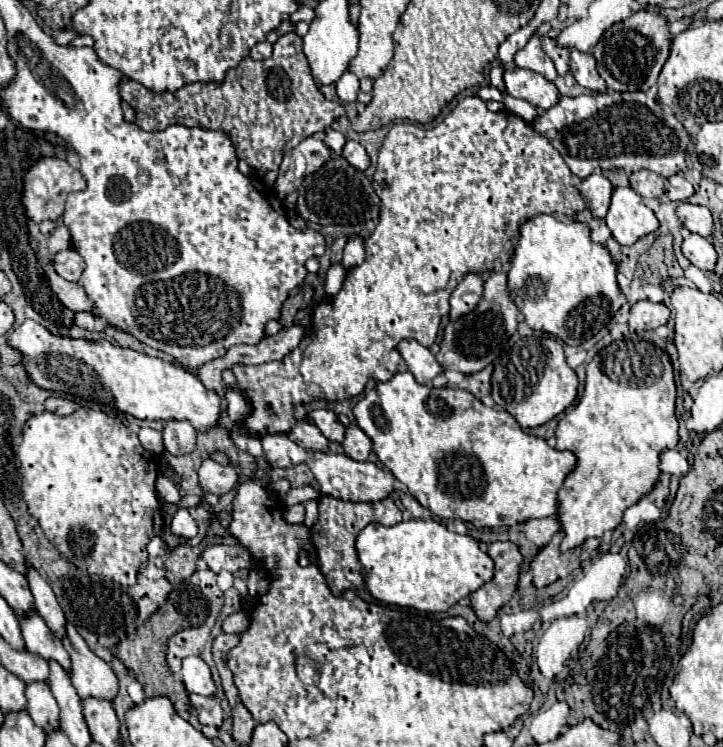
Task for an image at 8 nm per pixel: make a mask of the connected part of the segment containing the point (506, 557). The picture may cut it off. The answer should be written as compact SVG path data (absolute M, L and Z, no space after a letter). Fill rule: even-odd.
M510 540L492 542L488 546L488 554L496 562L494 578L470 596L472 608L482 622L492 620L496 616L496 612L510 602L512 594L516 592L520 568L524 562L518 544L514 544Z

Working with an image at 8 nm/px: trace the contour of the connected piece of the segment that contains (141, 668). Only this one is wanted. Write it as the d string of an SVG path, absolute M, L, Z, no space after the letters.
M168 596L168 602L164 604L164 608L160 608L156 614L150 616L150 620L140 626L134 634L127 635L125 639L113 647L113 654L126 666L130 674L135 674L136 679L144 684L146 688L146 696L168 696L176 708L176 712L180 712L180 716L188 720L190 713L190 698L188 692L184 688L182 682L174 680L168 664L166 664L166 642L170 636L174 636L176 632L188 628L188 620L176 610L172 598Z

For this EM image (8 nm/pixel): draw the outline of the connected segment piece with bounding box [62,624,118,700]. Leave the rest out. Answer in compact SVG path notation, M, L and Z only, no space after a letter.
M72 624L66 626L66 636L62 638L62 642L72 660L70 678L80 700L86 700L86 698L114 700L118 694L116 674L104 660L100 660L84 644L84 638L76 632L76 628L72 628Z

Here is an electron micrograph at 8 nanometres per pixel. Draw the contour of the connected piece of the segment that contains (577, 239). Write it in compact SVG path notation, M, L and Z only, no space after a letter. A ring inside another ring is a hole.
M540 214L520 228L518 246L514 250L512 266L508 272L508 288L512 292L512 300L518 304L520 312L526 318L526 324L532 330L550 332L562 342L578 346L598 334L598 330L602 330L610 322L620 306L626 304L626 296L620 292L616 282L616 272L618 266L612 254L606 246L590 238L590 228L586 224L578 220L564 222L552 214Z

